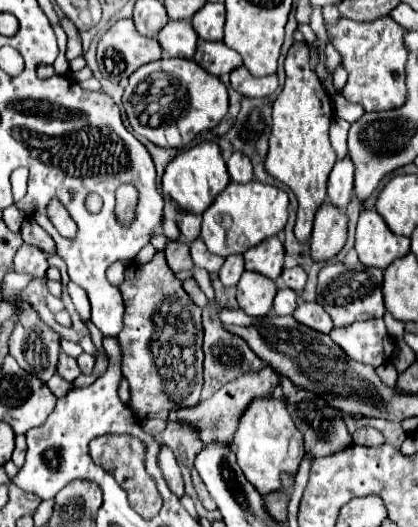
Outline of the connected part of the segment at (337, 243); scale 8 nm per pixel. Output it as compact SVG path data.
M324 203L314 219L314 231L310 239L312 259L330 261L336 257L348 237L348 217L342 209L332 207L332 203Z

